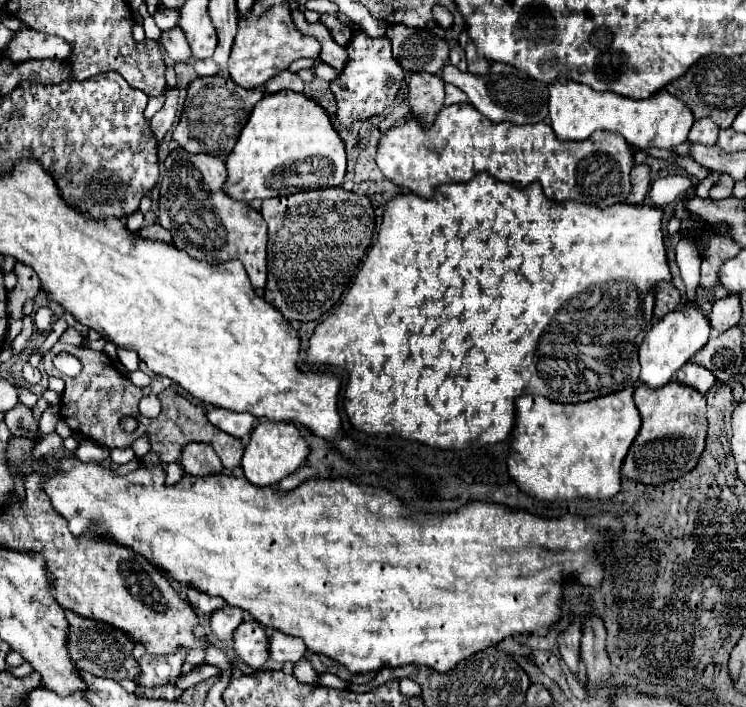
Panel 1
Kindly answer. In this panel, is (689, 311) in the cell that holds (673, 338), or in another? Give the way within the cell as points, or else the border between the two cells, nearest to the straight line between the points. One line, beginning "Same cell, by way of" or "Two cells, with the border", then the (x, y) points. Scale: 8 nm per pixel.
Same cell, by way of (686, 327)

